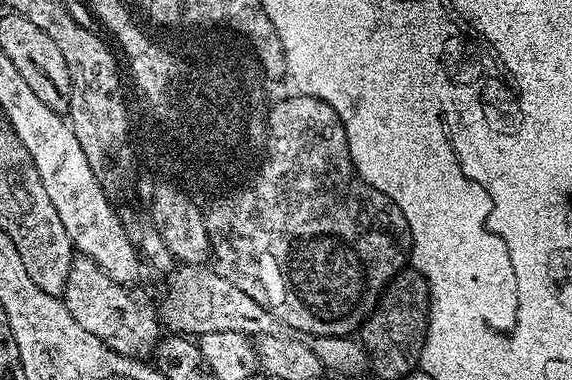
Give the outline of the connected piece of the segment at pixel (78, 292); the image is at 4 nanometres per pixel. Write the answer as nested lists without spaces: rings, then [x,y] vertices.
[[[85,257],[75,258],[70,267],[68,281],[61,293],[61,300],[66,304],[68,313],[76,317],[76,325],[80,325],[92,337],[100,337],[112,349],[121,355],[133,359],[149,356],[160,338],[160,311],[150,303],[138,303],[133,290],[123,284],[112,281],[92,260]]]

